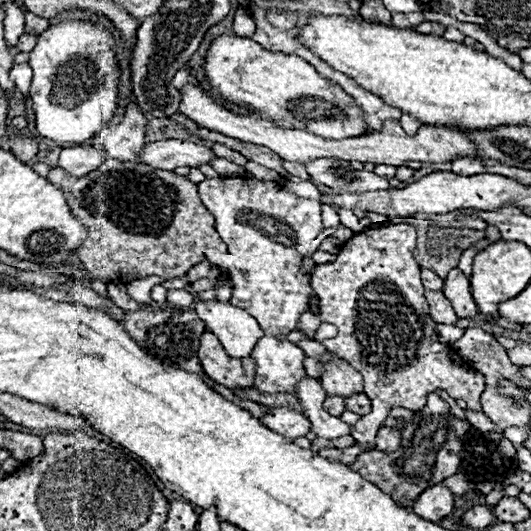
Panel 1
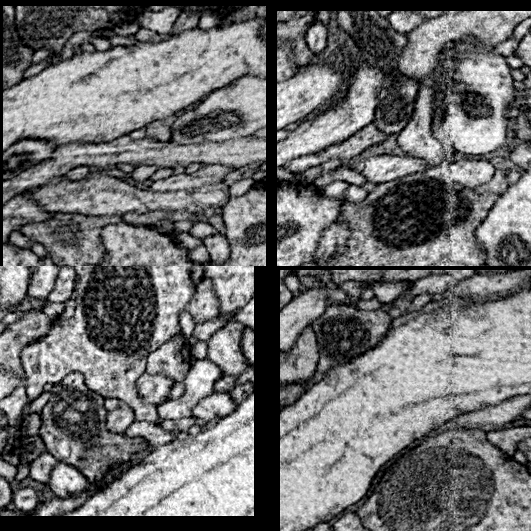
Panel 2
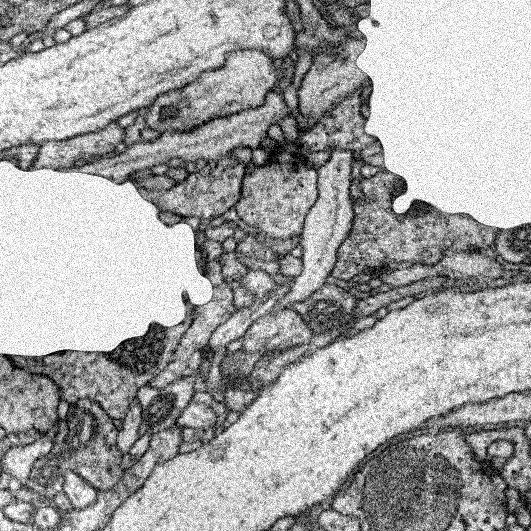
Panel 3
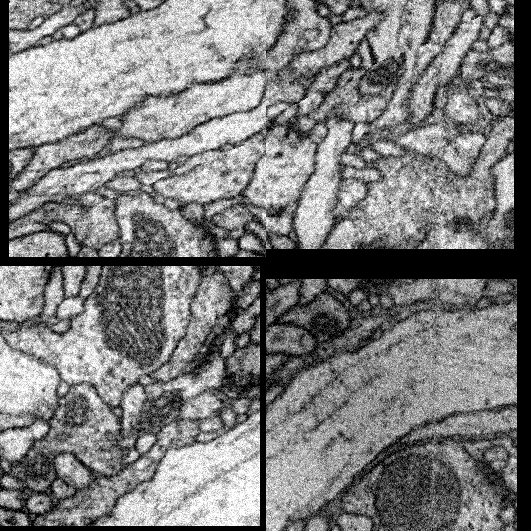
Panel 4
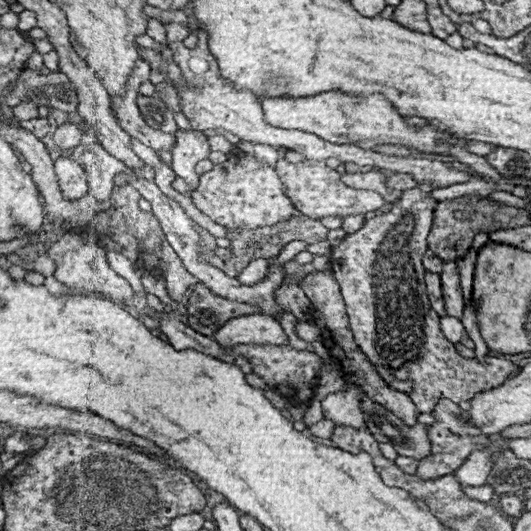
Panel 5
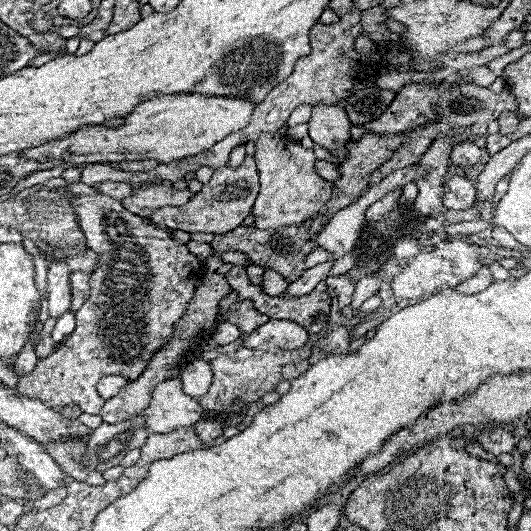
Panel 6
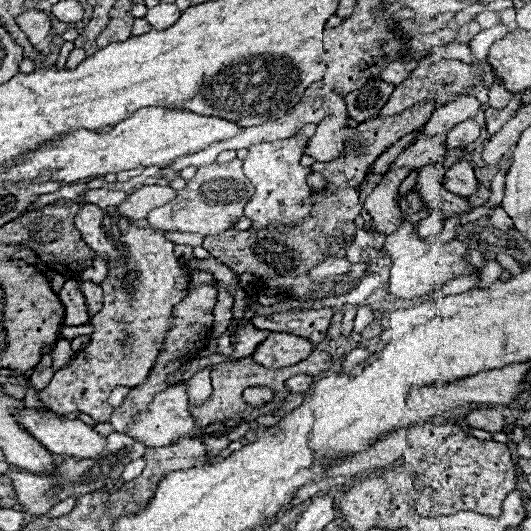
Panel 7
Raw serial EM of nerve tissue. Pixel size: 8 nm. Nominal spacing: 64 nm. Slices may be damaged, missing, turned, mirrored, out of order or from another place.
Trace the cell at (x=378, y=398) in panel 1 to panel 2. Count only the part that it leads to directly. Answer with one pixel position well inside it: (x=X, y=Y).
(x=135, y=275)

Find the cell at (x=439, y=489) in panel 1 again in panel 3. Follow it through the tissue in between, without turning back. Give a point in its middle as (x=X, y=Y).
(x=81, y=495)

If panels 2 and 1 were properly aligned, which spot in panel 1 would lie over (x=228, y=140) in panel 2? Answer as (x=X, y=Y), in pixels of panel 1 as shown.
(x=321, y=134)

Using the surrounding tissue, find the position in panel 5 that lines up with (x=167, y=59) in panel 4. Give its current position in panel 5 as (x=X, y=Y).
(x=353, y=65)

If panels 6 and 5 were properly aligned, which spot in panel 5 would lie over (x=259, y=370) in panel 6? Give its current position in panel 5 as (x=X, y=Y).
(x=271, y=365)

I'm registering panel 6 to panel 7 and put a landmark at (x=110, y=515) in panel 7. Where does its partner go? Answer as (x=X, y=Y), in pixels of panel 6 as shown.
(x=104, y=506)

